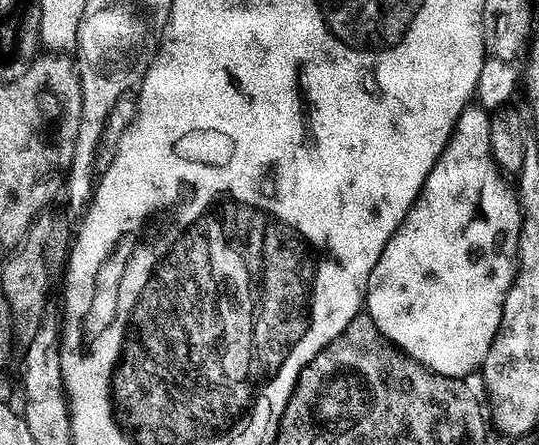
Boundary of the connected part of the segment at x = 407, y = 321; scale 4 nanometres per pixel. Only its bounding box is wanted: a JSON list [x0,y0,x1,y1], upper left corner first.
[365,104,523,378]

